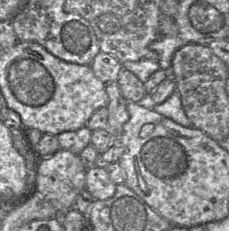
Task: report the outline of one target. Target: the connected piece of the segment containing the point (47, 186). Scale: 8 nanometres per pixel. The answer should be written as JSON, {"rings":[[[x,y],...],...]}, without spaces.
{"rings":[[[60,149],[49,157],[44,157],[37,176],[39,195],[52,202],[62,213],[74,209],[78,195],[86,190],[87,168],[76,155],[70,151]]]}

